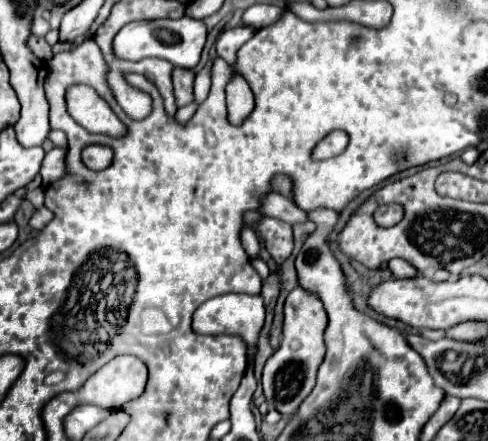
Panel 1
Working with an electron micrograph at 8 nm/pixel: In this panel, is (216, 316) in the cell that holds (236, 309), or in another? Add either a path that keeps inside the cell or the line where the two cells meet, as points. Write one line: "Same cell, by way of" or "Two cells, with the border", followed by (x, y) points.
Same cell, by way of (233, 319)

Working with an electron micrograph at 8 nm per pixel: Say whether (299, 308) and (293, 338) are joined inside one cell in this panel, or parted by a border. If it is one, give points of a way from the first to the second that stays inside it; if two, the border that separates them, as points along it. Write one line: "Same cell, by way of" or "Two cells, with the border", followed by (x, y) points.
Same cell, by way of (297, 323)

